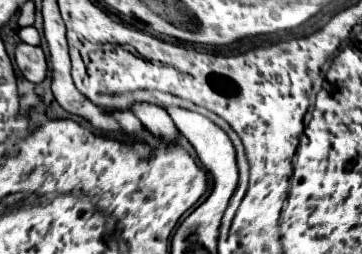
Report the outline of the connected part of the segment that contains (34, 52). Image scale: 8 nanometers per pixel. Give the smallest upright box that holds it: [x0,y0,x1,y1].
[16,44,46,84]

